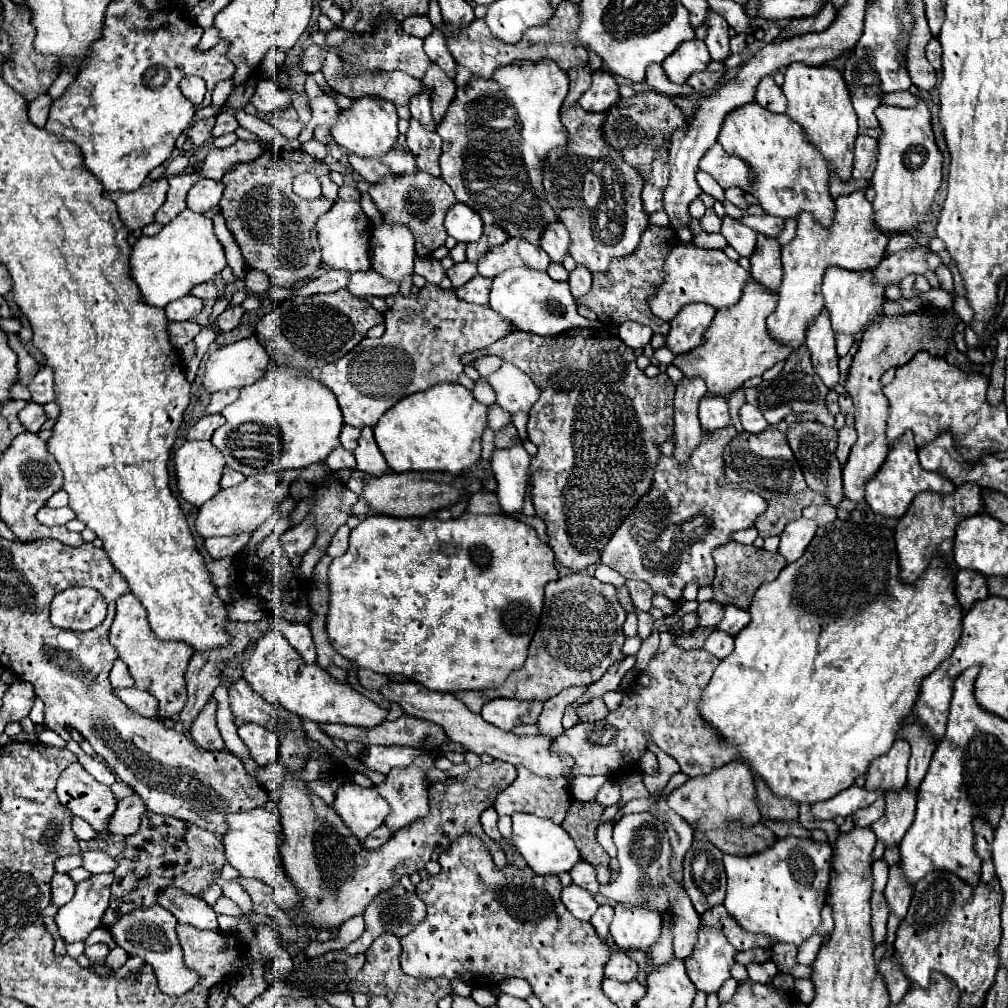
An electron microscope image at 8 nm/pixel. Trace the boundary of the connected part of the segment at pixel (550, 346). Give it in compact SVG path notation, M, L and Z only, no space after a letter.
M591 328L567 330L553 338L511 332L491 344L487 352L515 364L541 390L539 400L529 410L527 424L529 440L537 446L529 494L537 516L547 524L547 544L555 552L557 562L571 570L589 568L601 560L601 552L613 532L627 518L635 502L649 490L659 444L673 434L675 384L663 372L655 378L645 376L635 364L633 348L613 334Z

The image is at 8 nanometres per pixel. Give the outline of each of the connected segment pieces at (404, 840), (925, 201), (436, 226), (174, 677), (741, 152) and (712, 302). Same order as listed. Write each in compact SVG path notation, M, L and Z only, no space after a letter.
M493 760L491 764L473 768L471 772L449 782L431 784L429 816L397 830L383 846L375 850L363 848L359 838L351 834L349 826L337 816L337 812L329 808L319 796L307 792L307 782L299 778L285 780L279 790L279 812L285 836L281 844L281 856L287 878L297 888L297 892L301 892L299 916L317 930L339 928L345 920L363 914L379 892L397 886L401 876L411 876L413 872L425 868L435 848L439 848L441 854L463 834L479 836L497 866L507 864L501 846L483 832L479 816L483 810L493 806L497 794L505 790L515 778L517 772L513 764Z
M919 100L919 106L915 108L897 108L883 104L875 114L883 128L883 134L879 138L877 168L871 178L871 188L875 190L873 220L875 226L889 236L911 232L921 222L925 222L943 180L943 156L935 146L931 114L923 100Z
M419 170L413 176L397 176L397 180L383 180L381 184L373 184L369 194L383 220L391 224L403 224L413 232L417 256L431 256L433 250L445 244L447 232L443 228L443 220L447 210L457 200L453 190L441 178L433 178Z
M131 592L121 596L121 600L117 600L117 616L111 624L109 640L111 640L113 648L117 650L119 660L123 660L127 664L129 674L135 680L135 686L141 690L147 690L149 694L153 694L157 698L157 702L159 702L157 718L159 720L175 718L187 702L187 686L185 686L183 676L185 676L189 658L193 656L193 650L183 642L157 640L157 636L149 628L145 608Z
M757 102L735 108L727 114L717 142L727 154L741 158L753 172L751 194L767 214L779 218L795 218L801 212L811 212L813 218L829 228L835 216L835 202L829 196L829 172L825 172L825 160L815 148L805 144L801 128L793 124L785 114L775 114L761 108Z
M679 244L665 260L665 280L651 300L651 310L657 318L671 322L683 306L693 302L705 302L717 310L733 306L743 296L743 286L749 280L749 272L725 256L723 250L705 250L693 244Z

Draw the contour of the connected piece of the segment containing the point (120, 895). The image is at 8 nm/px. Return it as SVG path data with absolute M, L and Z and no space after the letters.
M147 810L141 816L139 830L127 836L125 848L115 856L115 862L115 882L111 884L111 904L101 920L103 928L111 928L127 912L157 906L157 898L165 888L177 888L183 894L199 898L215 884L217 874L227 864L227 858L221 838L215 832L181 818L177 820L175 816L163 816Z

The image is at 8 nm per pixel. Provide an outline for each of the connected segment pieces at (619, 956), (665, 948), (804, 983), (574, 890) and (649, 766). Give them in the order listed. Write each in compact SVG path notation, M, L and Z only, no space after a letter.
M621 950L613 952L611 958L605 964L605 976L613 978L613 980L619 980L619 982L635 980L637 970L639 970L637 964L625 952L621 952Z
M663 922L663 934L661 940L657 940L657 944L653 944L651 948L651 968L657 968L657 964L669 960L673 956L673 948L671 948L671 932L669 926Z
M795 979L794 990L801 1002L806 1004L811 1003L814 994L814 988L813 984L810 982L810 979Z
M575 884L563 888L561 900L563 900L563 904L567 906L567 910L569 910L575 918L579 918L579 920L589 920L589 918L595 914L595 910L599 908L599 904L595 902L593 894L587 892L587 890L581 888L581 886L575 886Z
M647 751L639 761L643 773L648 775L649 771L658 771L658 761L654 753Z

